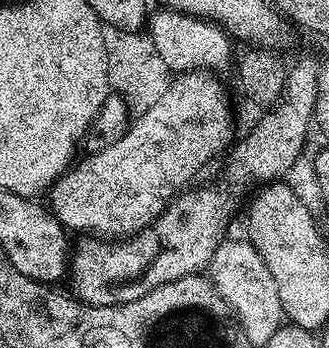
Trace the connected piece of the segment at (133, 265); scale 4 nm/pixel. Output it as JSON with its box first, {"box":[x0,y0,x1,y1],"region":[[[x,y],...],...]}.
{"box":[68,239,150,305],"region":[[[86,239],[69,258],[68,281],[74,284],[73,292],[79,302],[88,305],[122,305],[125,301],[140,299],[140,295],[150,292],[150,278],[144,275],[148,267],[147,258],[146,249],[142,249],[139,239],[122,239],[117,243],[110,239]]]}

